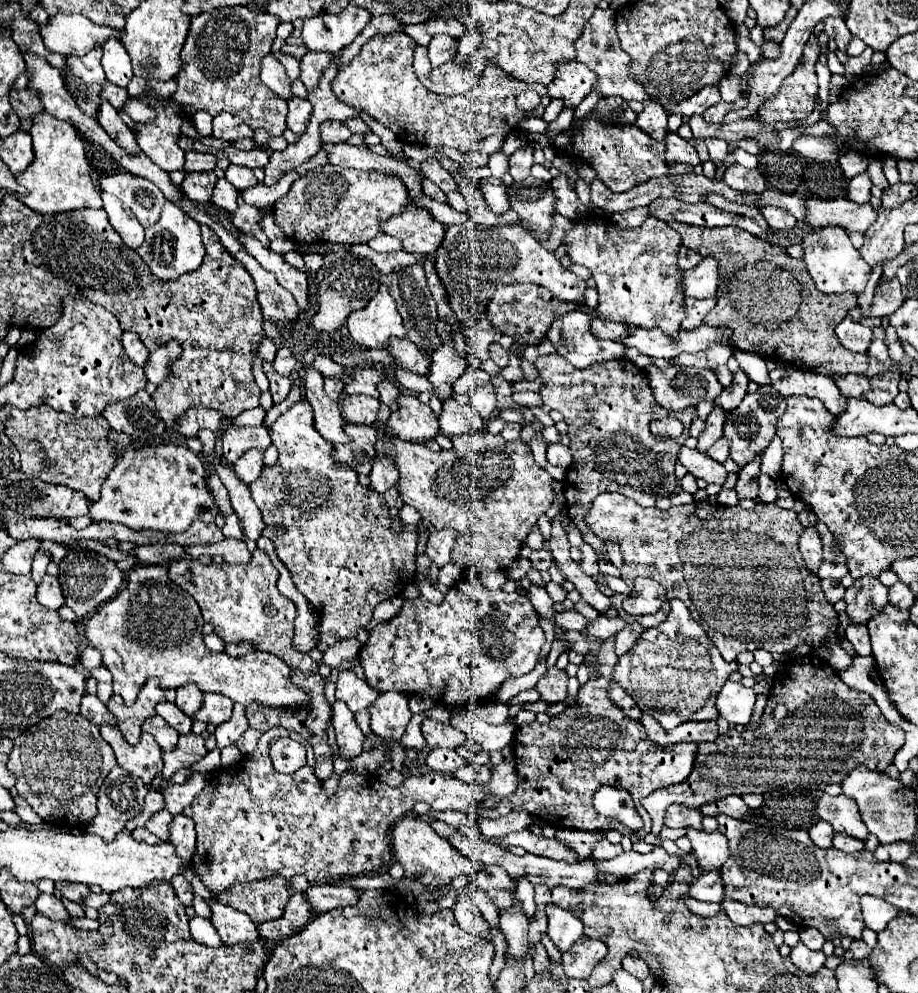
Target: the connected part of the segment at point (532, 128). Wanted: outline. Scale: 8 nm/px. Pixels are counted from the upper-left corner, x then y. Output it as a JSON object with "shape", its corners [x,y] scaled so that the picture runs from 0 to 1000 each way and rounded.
{"shape":[[[575,118],[571,120],[571,124],[566,124],[566,130],[573,134],[593,134],[597,128],[597,124],[593,120],[584,120],[584,118]]]}

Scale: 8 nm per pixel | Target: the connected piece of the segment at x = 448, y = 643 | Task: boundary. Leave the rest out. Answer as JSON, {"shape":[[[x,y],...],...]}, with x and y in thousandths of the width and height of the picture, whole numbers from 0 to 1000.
{"shape":[[[519,583],[497,587],[479,609],[464,603],[442,603],[436,617],[405,633],[401,648],[392,656],[399,688],[412,696],[444,696],[473,704],[479,712],[516,714],[532,702],[538,702],[553,682],[577,678],[586,668],[593,650],[593,637],[586,631],[586,619],[577,603],[564,597],[532,595]]]}

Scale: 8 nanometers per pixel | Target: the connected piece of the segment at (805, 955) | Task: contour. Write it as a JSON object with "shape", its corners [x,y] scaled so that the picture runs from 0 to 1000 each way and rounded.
{"shape":[[[869,950],[861,960],[863,970],[874,976],[876,980],[889,980],[893,974],[898,974],[900,962],[895,958],[882,958],[876,950]]]}

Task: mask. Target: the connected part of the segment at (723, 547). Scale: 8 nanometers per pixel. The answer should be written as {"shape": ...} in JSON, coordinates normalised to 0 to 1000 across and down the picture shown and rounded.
{"shape":[[[654,496],[645,505],[645,511],[643,511],[641,519],[636,521],[636,527],[638,527],[641,533],[645,533],[647,539],[656,541],[658,545],[671,545],[675,549],[678,565],[680,565],[680,571],[675,573],[676,582],[685,589],[690,589],[690,585],[695,579],[710,581],[717,587],[721,587],[721,591],[728,593],[728,603],[741,603],[741,605],[745,605],[747,611],[749,611],[749,615],[754,617],[754,621],[763,627],[763,631],[773,641],[773,646],[782,652],[782,656],[789,662],[789,666],[800,666],[804,658],[808,658],[808,656],[821,656],[821,654],[834,654],[839,658],[854,658],[854,656],[867,654],[874,648],[880,648],[880,650],[891,652],[893,648],[898,648],[904,641],[906,629],[911,629],[911,631],[915,629],[913,617],[908,615],[908,611],[904,607],[898,607],[898,597],[895,597],[895,591],[893,591],[893,583],[889,579],[885,579],[882,575],[878,575],[878,571],[876,571],[874,559],[869,555],[869,543],[871,543],[876,531],[869,525],[869,519],[865,515],[845,511],[843,507],[826,507],[824,513],[815,515],[815,513],[810,513],[806,509],[802,509],[802,511],[789,511],[789,509],[782,509],[782,507],[756,505],[752,509],[730,511],[728,515],[719,515],[715,511],[702,513],[695,507],[691,507],[688,503],[684,503],[684,501],[675,498],[675,496]]]}

